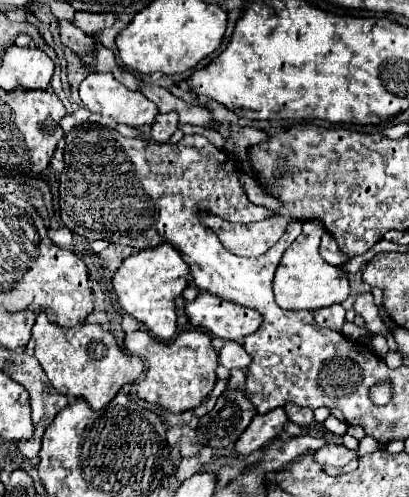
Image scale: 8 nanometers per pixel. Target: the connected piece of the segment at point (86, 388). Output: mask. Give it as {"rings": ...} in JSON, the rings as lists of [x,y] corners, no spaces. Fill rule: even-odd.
{"rings":[[[40,313],[32,327],[32,337],[36,341],[34,357],[44,367],[54,389],[64,395],[86,399],[92,409],[102,409],[104,405],[108,405],[122,389],[122,385],[136,381],[138,375],[144,371],[142,359],[118,349],[114,335],[110,331],[104,331],[98,323],[60,327],[48,321],[46,313]]]}

